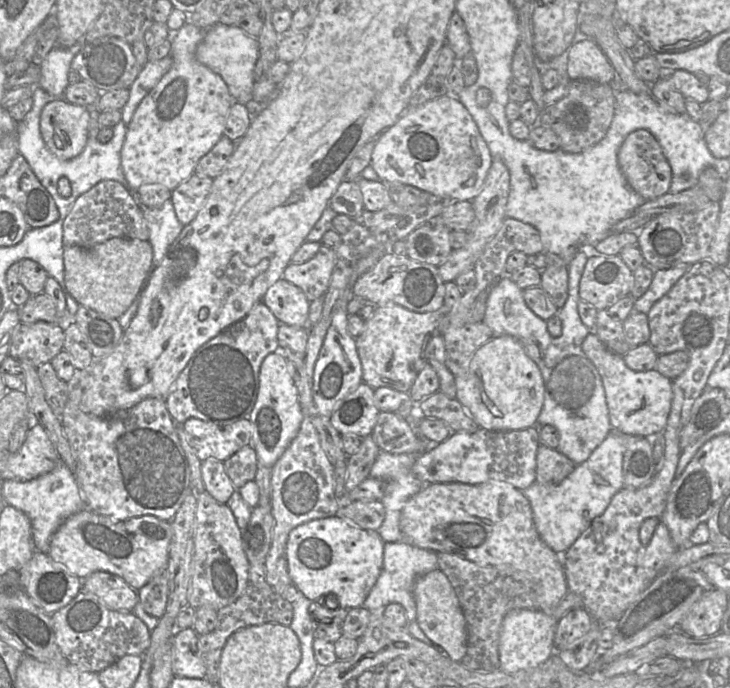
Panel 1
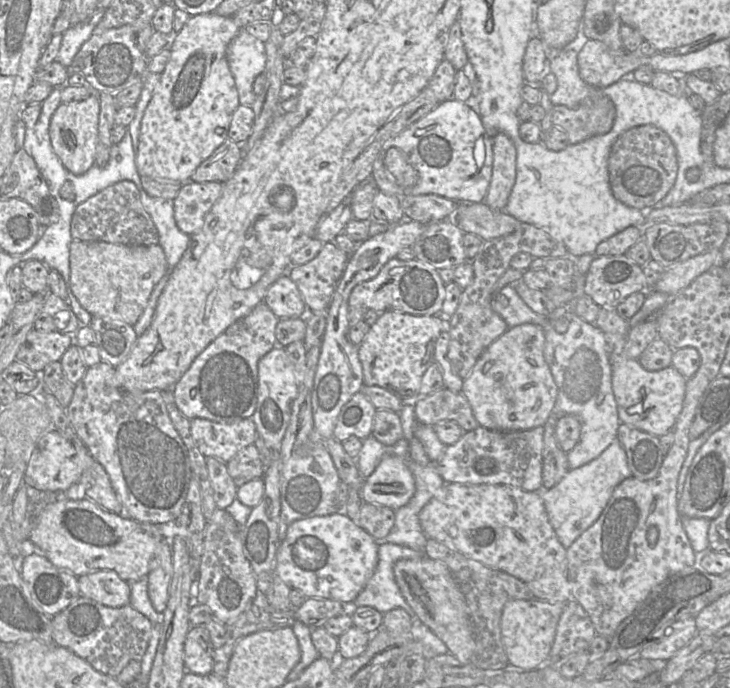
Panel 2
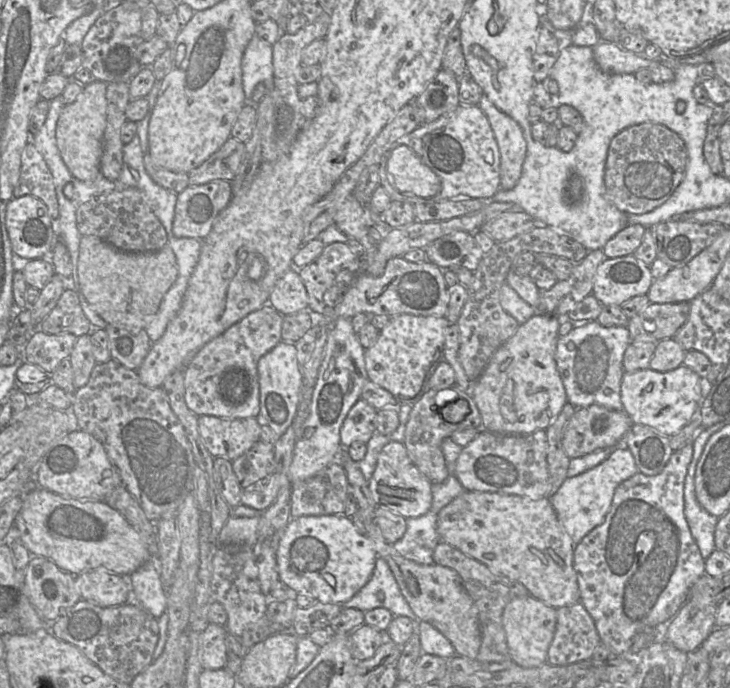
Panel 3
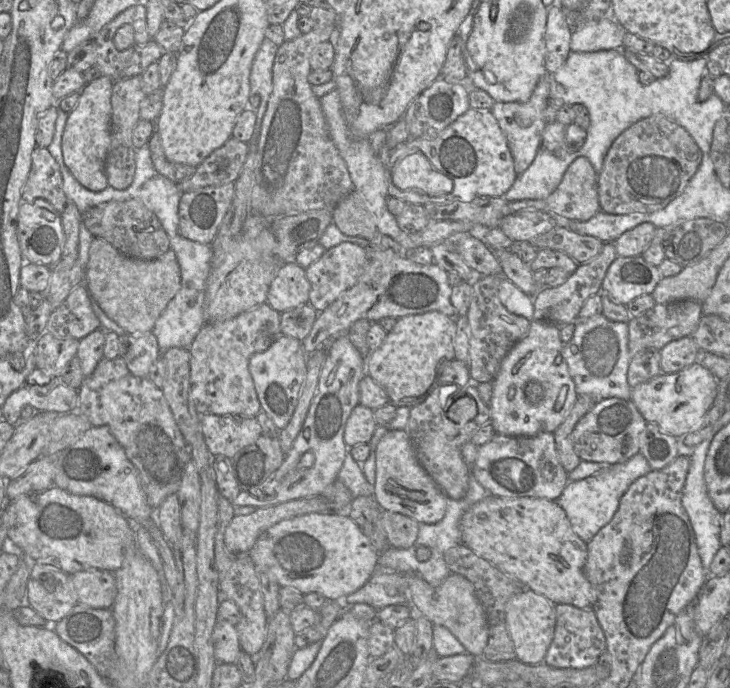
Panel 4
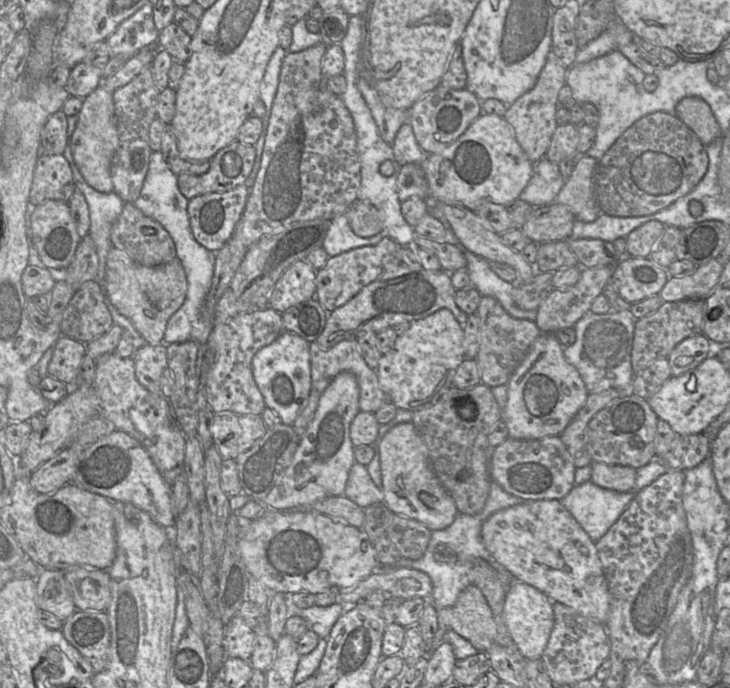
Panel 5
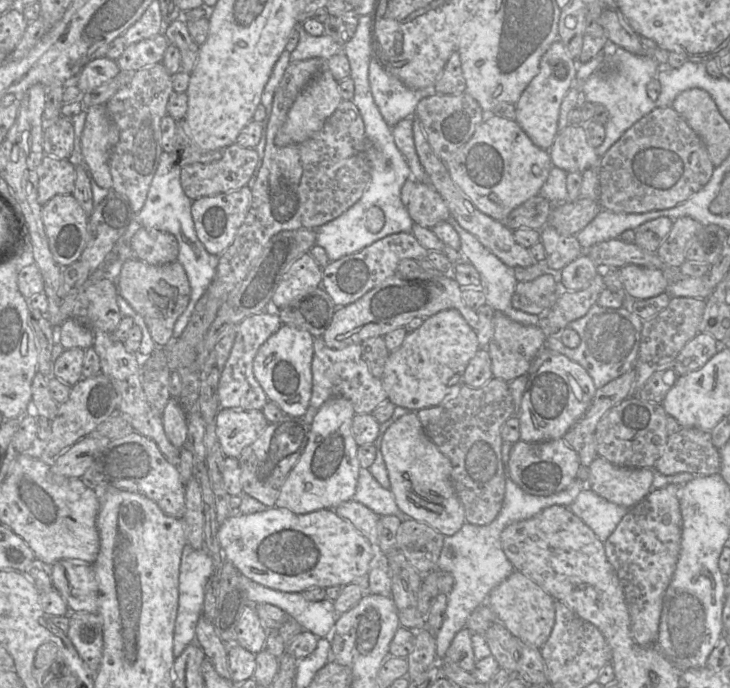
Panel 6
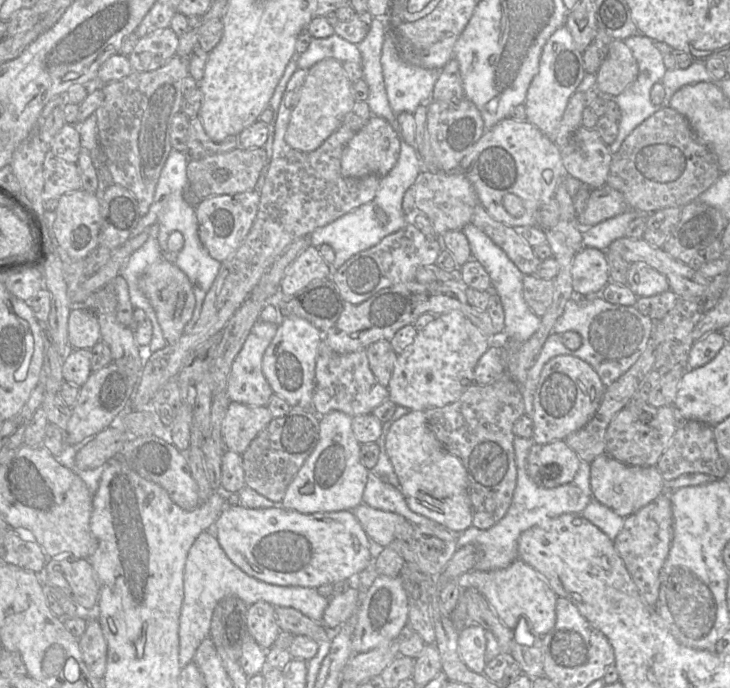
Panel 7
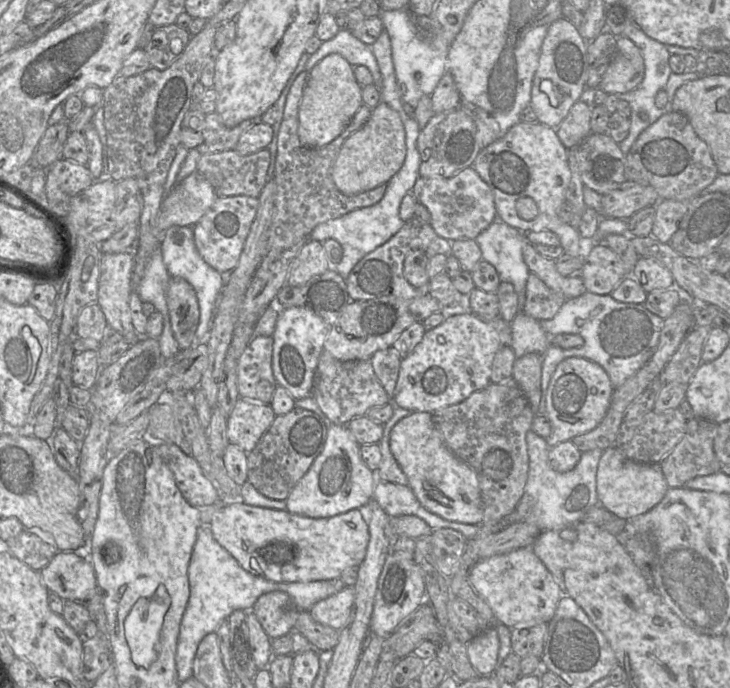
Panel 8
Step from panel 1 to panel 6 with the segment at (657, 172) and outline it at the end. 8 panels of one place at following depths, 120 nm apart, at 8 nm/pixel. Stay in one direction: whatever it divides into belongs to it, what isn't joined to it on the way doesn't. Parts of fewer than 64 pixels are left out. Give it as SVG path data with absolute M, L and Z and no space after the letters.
M672 107L656 108L636 123L600 158L599 204L603 210L641 214L673 208L702 189L714 165L696 132Z

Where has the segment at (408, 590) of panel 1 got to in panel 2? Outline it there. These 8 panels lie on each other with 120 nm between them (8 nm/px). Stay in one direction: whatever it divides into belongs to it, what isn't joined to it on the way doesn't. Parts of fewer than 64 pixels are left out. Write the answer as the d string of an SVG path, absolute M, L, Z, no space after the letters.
M379 542L378 563L365 588L353 601L352 607L368 606L382 614L402 608L413 618L418 618L403 597L395 580L394 564L401 559L420 559L424 552L388 542Z

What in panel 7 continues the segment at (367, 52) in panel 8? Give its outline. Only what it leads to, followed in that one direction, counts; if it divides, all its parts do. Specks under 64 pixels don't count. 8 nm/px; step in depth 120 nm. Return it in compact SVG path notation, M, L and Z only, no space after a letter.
M337 34L327 38L312 38L307 50L300 54L298 68L308 70L317 62L334 58L343 62L361 64L361 54L356 44L350 43Z

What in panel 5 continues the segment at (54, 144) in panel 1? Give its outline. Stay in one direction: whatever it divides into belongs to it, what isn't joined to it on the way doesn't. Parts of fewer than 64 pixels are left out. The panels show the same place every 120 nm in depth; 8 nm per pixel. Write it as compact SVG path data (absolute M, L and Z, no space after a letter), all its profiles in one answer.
M99 85L83 99L78 121L69 141L75 164L84 180L101 193L114 190L110 175L110 164L118 144L119 135L115 117L113 92Z

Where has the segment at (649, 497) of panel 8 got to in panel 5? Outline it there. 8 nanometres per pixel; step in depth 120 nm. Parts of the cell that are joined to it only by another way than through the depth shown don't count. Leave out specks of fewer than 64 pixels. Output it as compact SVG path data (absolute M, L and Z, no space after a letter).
M592 462L591 481L604 489L627 492L636 481L637 469L621 465Z

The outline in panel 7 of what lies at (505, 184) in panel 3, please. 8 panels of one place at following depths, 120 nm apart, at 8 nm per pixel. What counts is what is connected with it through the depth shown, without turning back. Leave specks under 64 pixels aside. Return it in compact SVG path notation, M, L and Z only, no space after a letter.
M564 25L554 32L542 50L538 73L530 83L524 102L526 120L554 141L569 98L585 74L583 55Z

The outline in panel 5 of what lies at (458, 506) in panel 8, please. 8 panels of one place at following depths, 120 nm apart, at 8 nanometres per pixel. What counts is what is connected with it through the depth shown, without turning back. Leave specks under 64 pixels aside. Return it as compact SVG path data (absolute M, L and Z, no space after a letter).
M412 421L397 424L382 438L380 465L384 503L395 515L417 520L431 531L443 530L454 522L456 504L434 473L428 448Z

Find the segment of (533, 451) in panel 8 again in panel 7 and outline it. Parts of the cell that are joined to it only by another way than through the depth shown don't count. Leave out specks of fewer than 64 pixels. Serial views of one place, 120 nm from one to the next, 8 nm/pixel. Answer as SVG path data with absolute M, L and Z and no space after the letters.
M515 436L517 484L512 503L505 516L489 529L482 530L472 525L457 537L458 548L468 544L472 544L477 548L477 561L472 570L494 571L508 567L519 558L518 539L524 531L562 514L582 513L593 499L590 485L590 463L586 461L581 461L579 469L570 483L555 488L538 486L527 473L527 457L534 444L532 438Z

